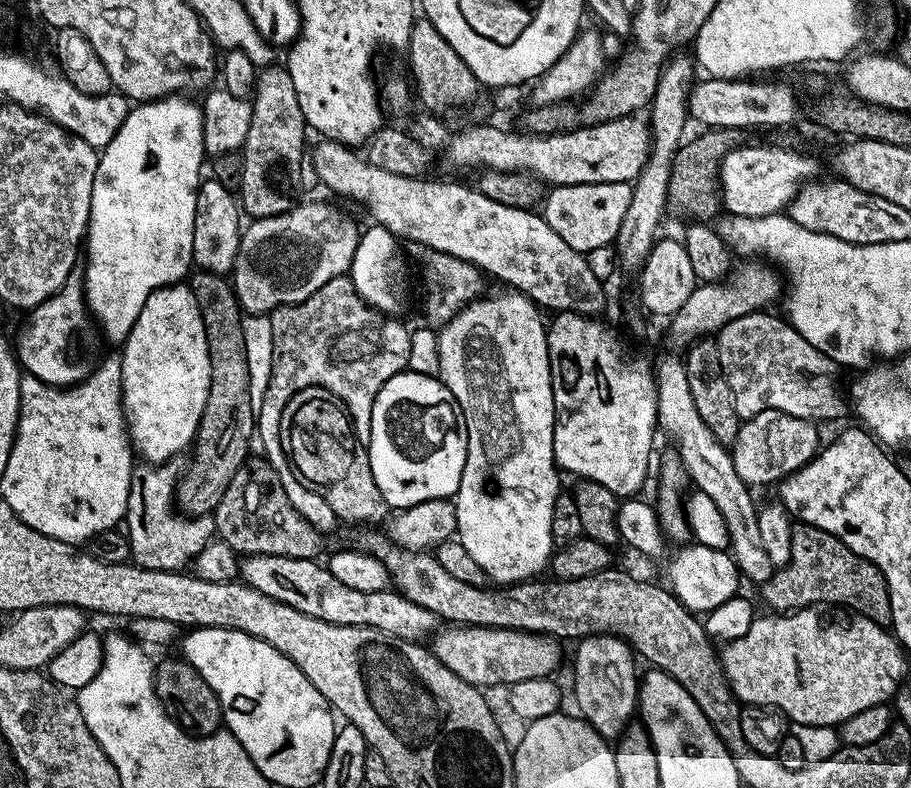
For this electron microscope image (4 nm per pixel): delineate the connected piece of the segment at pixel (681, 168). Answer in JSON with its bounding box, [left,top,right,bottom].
[668,128,746,222]

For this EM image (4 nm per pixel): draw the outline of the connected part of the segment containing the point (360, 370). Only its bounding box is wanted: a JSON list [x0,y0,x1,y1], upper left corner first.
[255,275,410,534]

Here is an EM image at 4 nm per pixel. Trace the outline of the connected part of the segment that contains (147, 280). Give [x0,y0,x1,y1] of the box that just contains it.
[82,94,206,346]

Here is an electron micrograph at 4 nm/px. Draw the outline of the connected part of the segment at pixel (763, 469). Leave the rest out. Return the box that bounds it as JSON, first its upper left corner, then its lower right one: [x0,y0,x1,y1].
[730,410,822,486]

